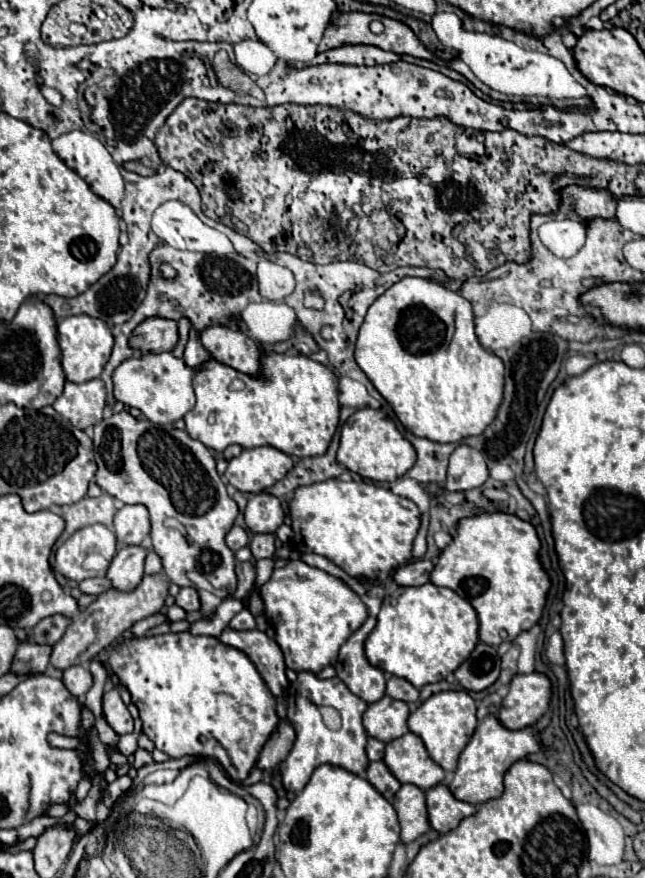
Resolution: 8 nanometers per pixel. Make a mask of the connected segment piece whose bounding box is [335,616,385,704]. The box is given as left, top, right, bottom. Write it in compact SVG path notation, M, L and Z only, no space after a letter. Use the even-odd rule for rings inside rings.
M369 616L365 624L341 646L335 664L337 676L347 684L347 688L369 704L377 702L385 694L385 674L369 664L363 650L365 638L371 634L375 624L377 618Z

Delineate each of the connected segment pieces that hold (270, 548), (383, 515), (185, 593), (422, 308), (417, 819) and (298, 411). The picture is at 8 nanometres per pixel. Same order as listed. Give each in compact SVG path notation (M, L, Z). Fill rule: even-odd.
M255 534L249 548L251 548L255 560L273 558L273 554L275 554L275 534Z
M333 478L319 484L301 486L293 492L293 500L289 502L289 512L291 512L293 542L299 548L299 552L321 554L329 558L331 562L335 562L349 576L365 578L369 584L387 580L399 566L411 560L413 540L421 526L421 512L415 502L365 480L343 482L343 480Z
M181 588L179 596L177 596L177 606L185 608L187 612L191 610L199 610L199 594L195 588Z
M407 276L371 304L355 346L359 368L391 404L401 424L415 436L435 442L459 442L461 438L481 434L493 422L503 400L503 362L475 338L471 314L469 322L457 322L459 300L457 292L433 280Z
M403 784L393 798L393 806L399 816L401 840L405 844L413 842L431 828L425 804L425 790L417 788L415 784Z
M269 352L261 358L261 376L251 378L241 374L225 364L209 360L203 370L199 370L193 378L197 404L185 416L187 432L191 438L197 438L213 452L223 452L231 444L241 444L243 448L257 448L257 446L273 446L289 456L305 458L305 456L321 456L325 448L329 448L333 434L339 426L339 382L333 370L321 362L311 360L309 356L297 354L277 354ZM233 380L241 380L245 384L243 390L229 390Z

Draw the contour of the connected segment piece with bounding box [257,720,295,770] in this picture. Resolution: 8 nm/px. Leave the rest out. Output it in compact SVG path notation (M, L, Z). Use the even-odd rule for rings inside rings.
M281 720L277 730L271 734L267 744L263 746L259 760L257 760L257 768L273 770L275 766L279 766L285 760L285 756L289 754L293 740L295 740L295 730L287 724L287 720Z

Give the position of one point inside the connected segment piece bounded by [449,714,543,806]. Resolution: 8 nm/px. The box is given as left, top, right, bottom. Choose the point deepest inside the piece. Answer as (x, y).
(493, 748)

